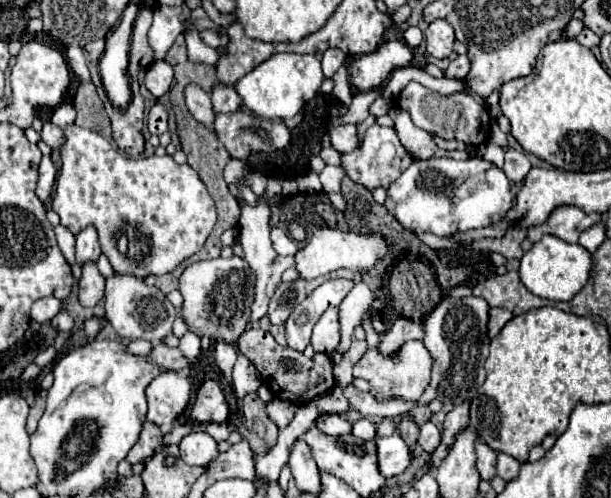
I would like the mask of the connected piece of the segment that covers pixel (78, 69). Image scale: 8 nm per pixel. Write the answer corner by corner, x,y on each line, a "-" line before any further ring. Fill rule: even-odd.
69,47
67,49
67,61
73,69
73,73
81,79
81,81
89,81
89,69
87,69
87,61
85,61
85,55
79,47

